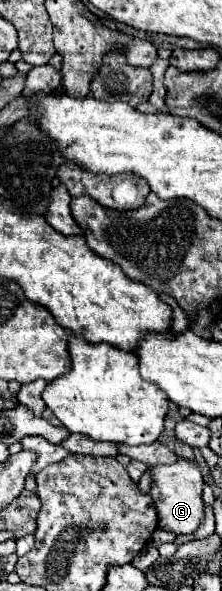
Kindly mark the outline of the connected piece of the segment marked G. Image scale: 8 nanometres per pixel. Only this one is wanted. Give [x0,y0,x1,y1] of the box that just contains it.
[151,458,205,534]

